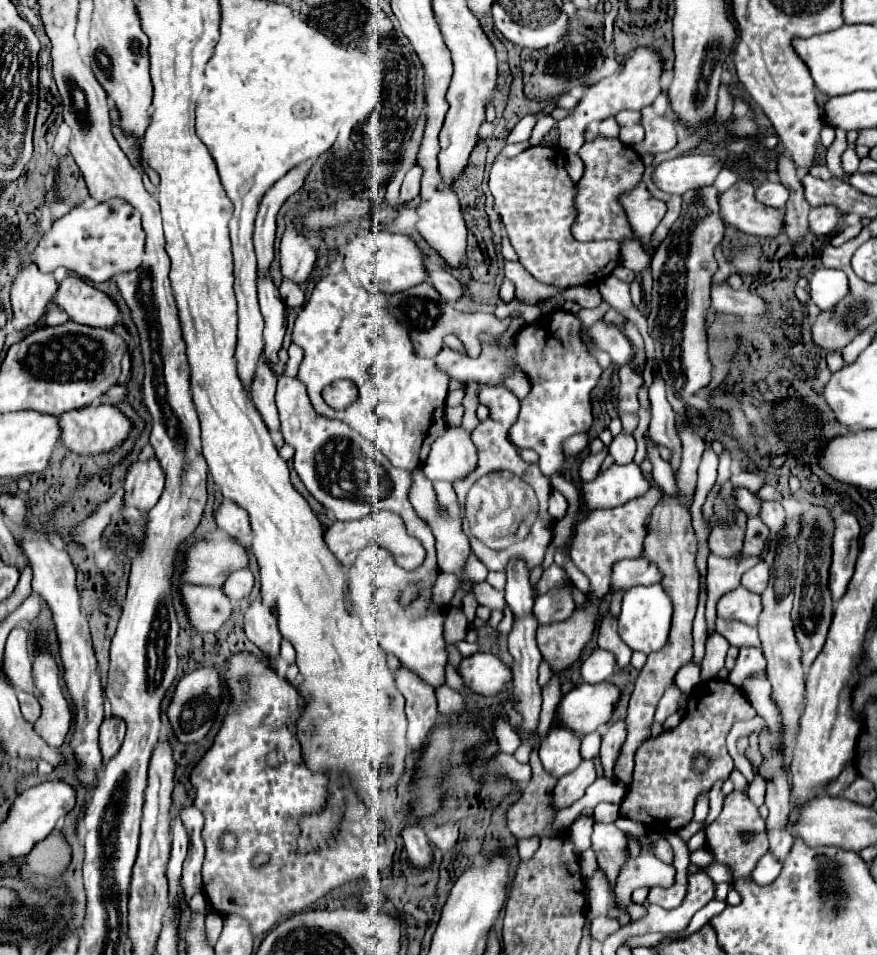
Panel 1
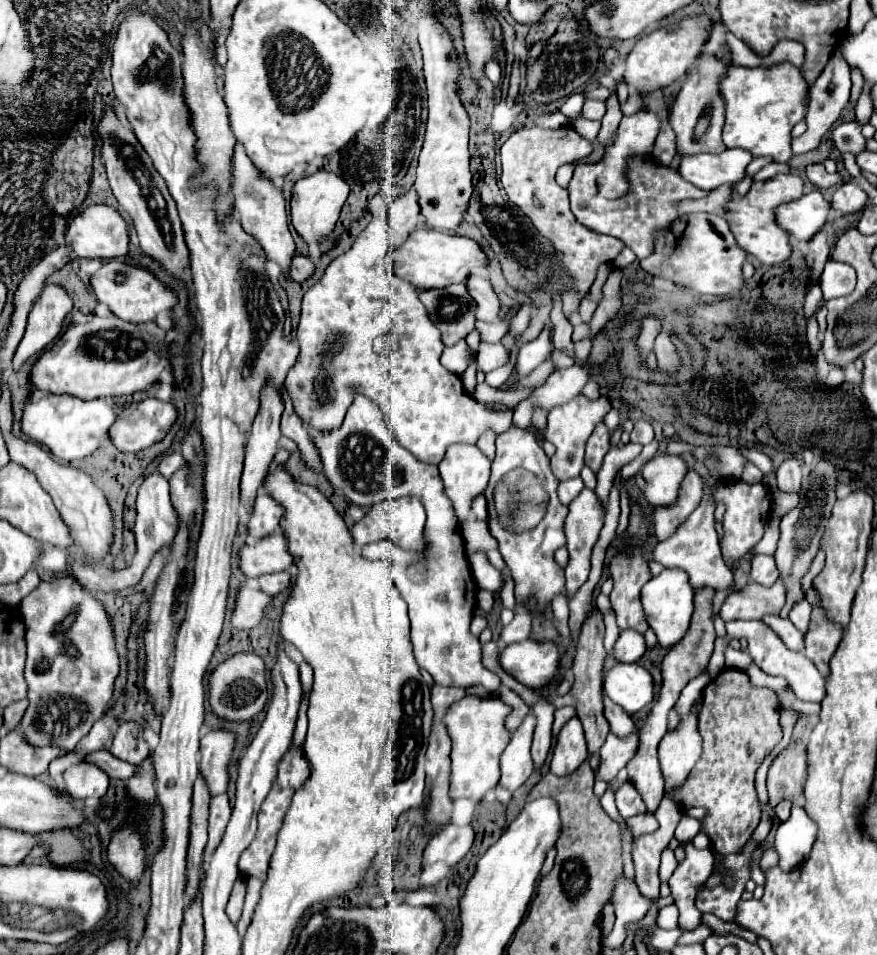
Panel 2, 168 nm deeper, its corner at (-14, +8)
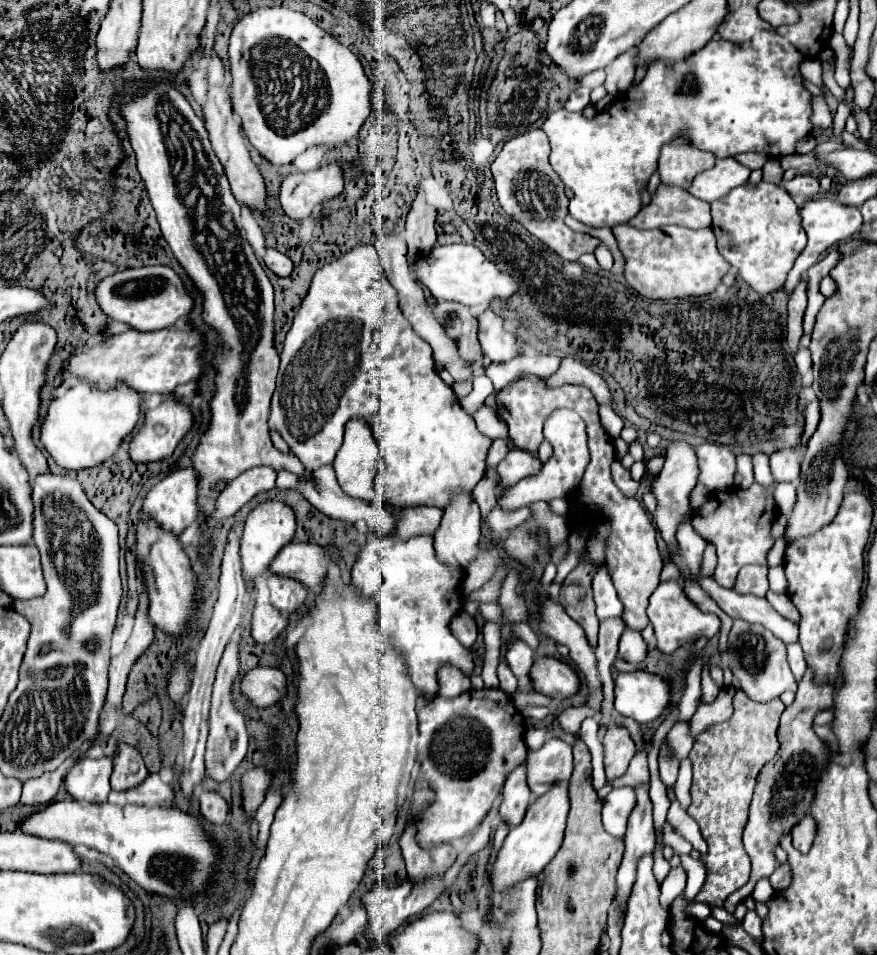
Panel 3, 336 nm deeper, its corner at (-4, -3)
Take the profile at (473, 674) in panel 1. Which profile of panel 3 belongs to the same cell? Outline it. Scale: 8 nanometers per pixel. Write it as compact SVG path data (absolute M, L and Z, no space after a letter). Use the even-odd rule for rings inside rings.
M549 656L535 658L529 670L529 678L533 690L557 700L565 700L579 690L579 680L575 670L571 670L565 662Z

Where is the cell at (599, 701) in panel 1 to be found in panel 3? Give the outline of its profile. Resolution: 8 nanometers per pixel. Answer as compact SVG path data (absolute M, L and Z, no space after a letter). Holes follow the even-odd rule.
M643 670L637 672L621 672L615 676L615 700L613 706L621 716L633 718L639 724L647 724L653 722L655 718L659 718L663 714L663 710L669 704L669 684L665 680L661 680L655 674L647 674Z

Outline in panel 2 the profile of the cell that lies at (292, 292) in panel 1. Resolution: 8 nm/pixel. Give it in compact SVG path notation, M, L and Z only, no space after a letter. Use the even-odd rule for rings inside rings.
M293 255L291 277L295 281L305 281L311 275L313 275L313 263L311 263L311 259L309 257L303 257L303 255Z

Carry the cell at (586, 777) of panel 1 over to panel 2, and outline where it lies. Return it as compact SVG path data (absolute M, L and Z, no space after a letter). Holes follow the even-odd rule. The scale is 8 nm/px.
M609 733L605 745L601 747L601 765L597 777L603 781L615 779L615 775L627 765L627 761L631 761L637 747L639 737L635 737L635 733L631 733L629 737L617 737Z

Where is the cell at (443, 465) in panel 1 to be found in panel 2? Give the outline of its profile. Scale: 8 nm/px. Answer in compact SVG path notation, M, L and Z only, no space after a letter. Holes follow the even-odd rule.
M461 443L461 445L451 445L447 449L445 459L439 463L439 471L441 471L441 479L445 483L445 495L451 499L451 505L453 505L453 513L455 513L457 521L463 523L471 513L473 499L477 495L481 495L489 483L491 461L481 453L479 447Z

